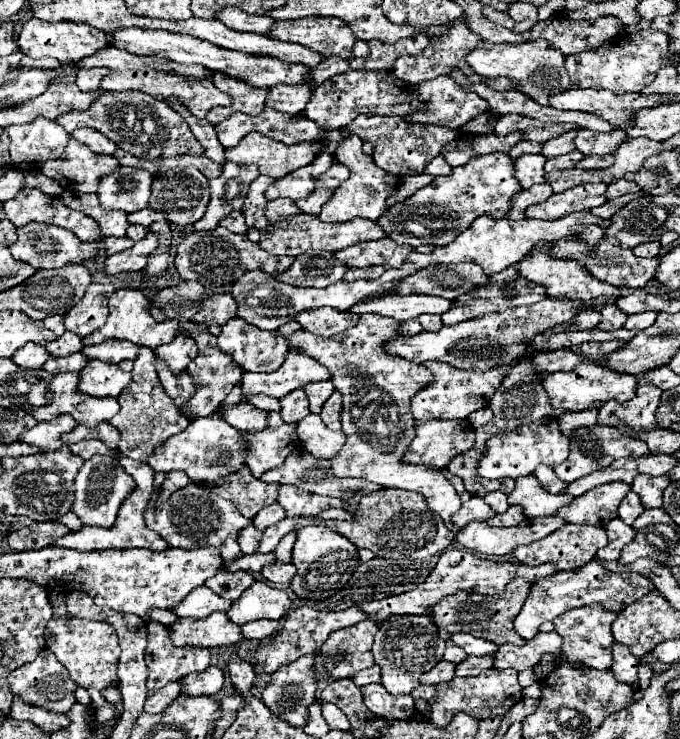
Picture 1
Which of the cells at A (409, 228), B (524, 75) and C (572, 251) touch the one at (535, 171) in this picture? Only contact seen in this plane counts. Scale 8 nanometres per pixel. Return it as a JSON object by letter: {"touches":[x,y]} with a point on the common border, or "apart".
{"A":{"touches":[516,177]},"B":"apart","C":"apart"}

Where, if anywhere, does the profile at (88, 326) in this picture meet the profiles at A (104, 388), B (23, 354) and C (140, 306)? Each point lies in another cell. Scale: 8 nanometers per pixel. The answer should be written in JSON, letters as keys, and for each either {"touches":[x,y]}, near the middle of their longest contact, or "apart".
{"A":"apart","B":"apart","C":{"touches":[106,317]}}

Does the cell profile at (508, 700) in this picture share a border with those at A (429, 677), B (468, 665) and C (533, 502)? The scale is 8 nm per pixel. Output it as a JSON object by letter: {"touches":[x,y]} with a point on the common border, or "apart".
{"A":{"touches":[446,681]},"B":{"touches":[474,675]},"C":"apart"}

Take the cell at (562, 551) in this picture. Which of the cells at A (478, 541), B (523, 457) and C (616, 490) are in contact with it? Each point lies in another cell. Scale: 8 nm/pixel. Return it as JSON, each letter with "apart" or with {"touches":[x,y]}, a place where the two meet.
{"A":{"touches":[538,539]},"B":"apart","C":{"touches":[586,524]}}

